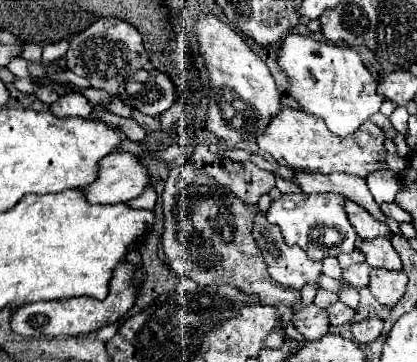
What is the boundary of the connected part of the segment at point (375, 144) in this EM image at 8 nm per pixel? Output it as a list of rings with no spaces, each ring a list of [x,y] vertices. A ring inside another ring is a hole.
[[[281,108],[279,114],[271,116],[263,134],[257,136],[257,146],[263,152],[271,154],[281,166],[321,172],[321,174],[345,172],[345,174],[355,174],[365,178],[369,172],[383,168],[383,158],[385,158],[383,138],[385,134],[373,122],[365,122],[355,134],[337,138],[327,130],[323,120],[315,120],[295,108]],[[379,162],[381,166],[373,166]]]

